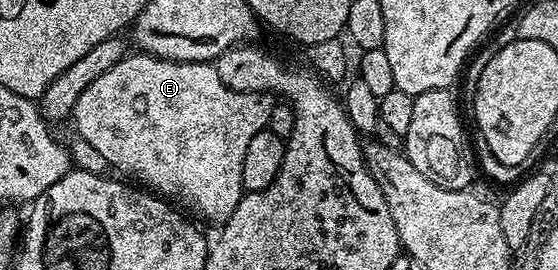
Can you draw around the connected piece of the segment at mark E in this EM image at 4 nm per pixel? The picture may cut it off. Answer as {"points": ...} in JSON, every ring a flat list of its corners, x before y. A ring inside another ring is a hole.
{"points":[[130,52,80,92,72,123,79,136,108,165,115,166,119,175,177,204,195,219,221,224,240,204,244,193,240,176,248,143,256,132,269,127,275,101,270,92,231,92,220,80,214,62,173,62]]}

